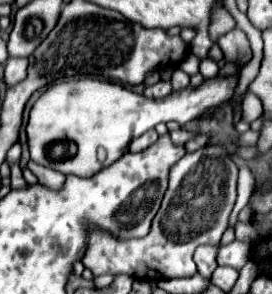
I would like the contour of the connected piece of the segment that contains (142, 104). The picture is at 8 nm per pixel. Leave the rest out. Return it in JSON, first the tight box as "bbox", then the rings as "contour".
{"bbox":[26,76,240,178],"contour":[[[214,76],[204,80],[198,88],[184,88],[160,100],[150,100],[142,94],[130,92],[116,82],[106,80],[72,80],[50,86],[32,106],[26,124],[30,158],[46,168],[62,174],[90,178],[104,166],[116,162],[126,150],[130,140],[142,136],[160,122],[176,120],[186,126],[190,120],[202,116],[210,108],[218,108],[232,100],[240,76]]]}

